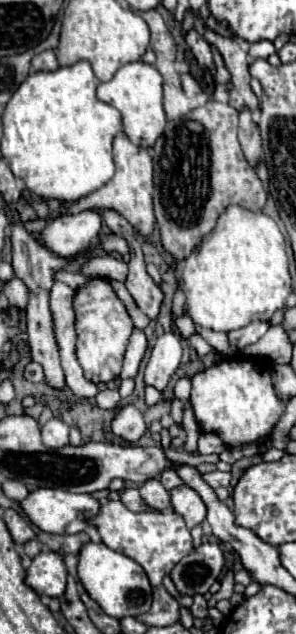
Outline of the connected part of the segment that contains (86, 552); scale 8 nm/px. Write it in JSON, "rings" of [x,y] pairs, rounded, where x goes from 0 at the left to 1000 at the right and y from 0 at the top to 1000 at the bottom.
{"rings":[[[291,855],[264,871],[264,912],[284,924],[284,931],[304,937],[331,956],[385,972],[385,975],[426,975],[426,972],[466,972],[507,959],[514,950],[514,927],[500,918],[493,902],[466,886],[446,880],[372,868],[365,861]]]}

